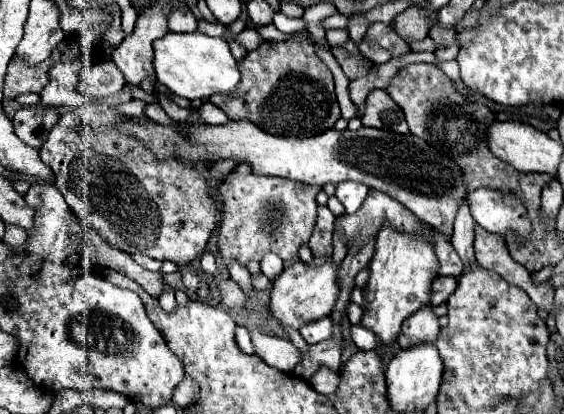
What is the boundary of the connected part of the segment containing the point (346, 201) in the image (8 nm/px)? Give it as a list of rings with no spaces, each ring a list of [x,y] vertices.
[[[347,181],[347,183],[339,183],[337,185],[337,199],[345,205],[345,213],[355,213],[359,209],[359,205],[363,203],[363,199],[367,197],[369,187],[363,187],[363,183],[355,183],[355,181]]]

